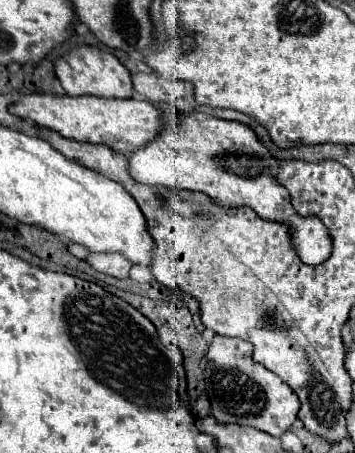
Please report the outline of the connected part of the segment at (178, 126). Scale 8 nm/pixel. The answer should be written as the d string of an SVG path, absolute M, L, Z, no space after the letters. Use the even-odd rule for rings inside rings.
M160 103L158 107L164 111L168 127L162 129L154 141L150 141L146 147L138 149L136 153L132 153L128 157L130 173L136 181L140 181L144 185L162 185L174 193L200 191L200 193L206 193L206 197L210 197L216 205L226 205L226 207L244 207L246 205L246 207L254 209L256 215L264 221L284 223L288 227L290 245L294 247L300 261L304 261L306 265L320 265L330 257L332 237L330 237L326 225L318 217L312 217L312 215L302 217L294 211L288 189L284 189L284 185L278 181L280 161L260 143L254 129L250 129L248 125L238 123L238 121L224 121L224 119L200 115L200 113L180 113L176 107L172 109L172 105L168 105L168 103Z

